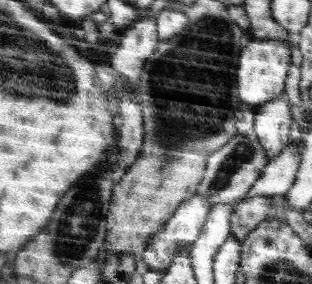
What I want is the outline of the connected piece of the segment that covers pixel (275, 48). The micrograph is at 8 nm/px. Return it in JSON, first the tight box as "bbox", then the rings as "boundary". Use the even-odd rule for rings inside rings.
{"bbox":[237,37,292,109],"boundary":[[[288,37],[288,39],[251,39],[249,45],[246,45],[244,51],[241,52],[237,82],[241,102],[245,102],[247,106],[257,109],[259,106],[268,104],[269,101],[279,98],[279,95],[283,94],[283,83],[285,83],[285,77],[287,77],[289,55],[291,55],[291,51],[289,51],[291,43],[283,43],[283,40],[292,39],[290,39],[290,37]]]}

